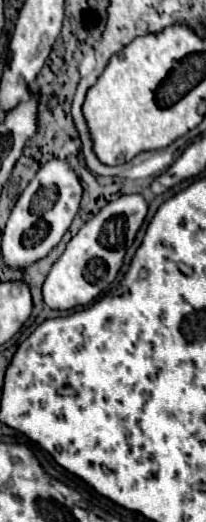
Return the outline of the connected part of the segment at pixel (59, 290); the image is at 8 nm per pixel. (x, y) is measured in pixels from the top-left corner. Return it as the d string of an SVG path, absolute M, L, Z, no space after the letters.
M126 194L106 204L92 220L88 220L66 244L64 254L54 262L50 274L46 276L42 288L44 302L54 310L70 310L86 306L98 298L116 280L124 262L126 244L132 246L140 226L144 224L146 210L148 206L142 194Z

